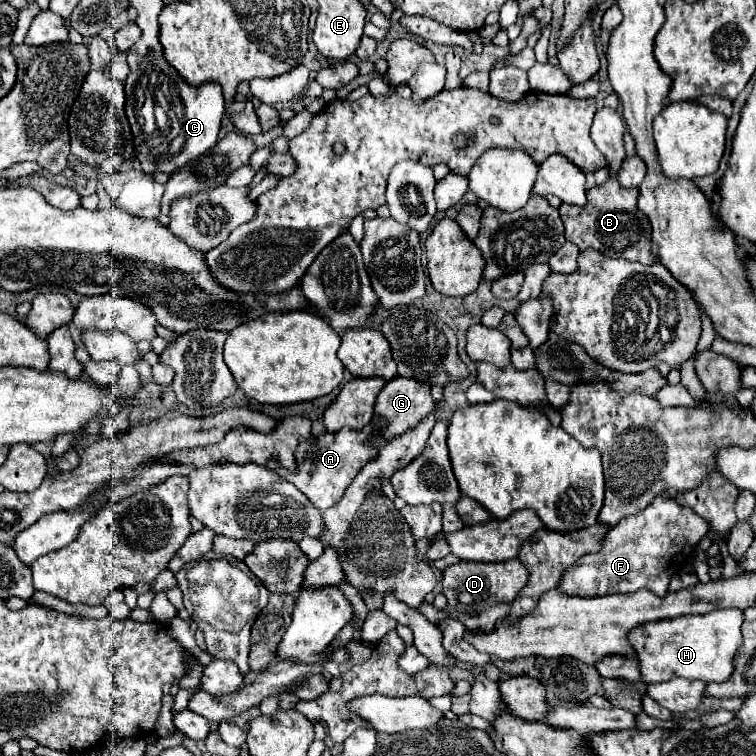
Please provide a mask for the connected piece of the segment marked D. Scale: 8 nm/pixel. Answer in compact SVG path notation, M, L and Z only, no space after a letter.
M509 559L509 561L501 561L501 563L473 563L473 561L459 561L451 567L447 567L443 571L443 595L447 597L447 605L453 607L459 613L481 613L487 607L495 605L495 603L509 603L517 597L517 593L525 587L529 579L527 569L523 567L523 563L519 559Z

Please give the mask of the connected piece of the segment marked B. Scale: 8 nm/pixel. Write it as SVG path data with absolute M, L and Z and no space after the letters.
M615 177L607 179L603 185L595 185L587 191L587 205L567 205L559 207L559 215L565 223L565 239L575 243L581 251L595 249L609 257L621 257L639 263L655 263L651 255L651 225L649 219L637 209L637 189L625 189Z

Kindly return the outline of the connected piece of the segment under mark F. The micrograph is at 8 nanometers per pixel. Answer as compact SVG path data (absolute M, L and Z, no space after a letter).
M657 495L641 513L625 517L611 527L601 541L601 551L587 553L571 565L563 573L557 589L573 597L601 597L609 593L639 591L645 587L663 597L667 595L669 581L673 577L671 567L680 567L681 559L692 556L685 553L697 549L695 545L705 533L705 519L695 515L691 509L677 505L675 499Z

